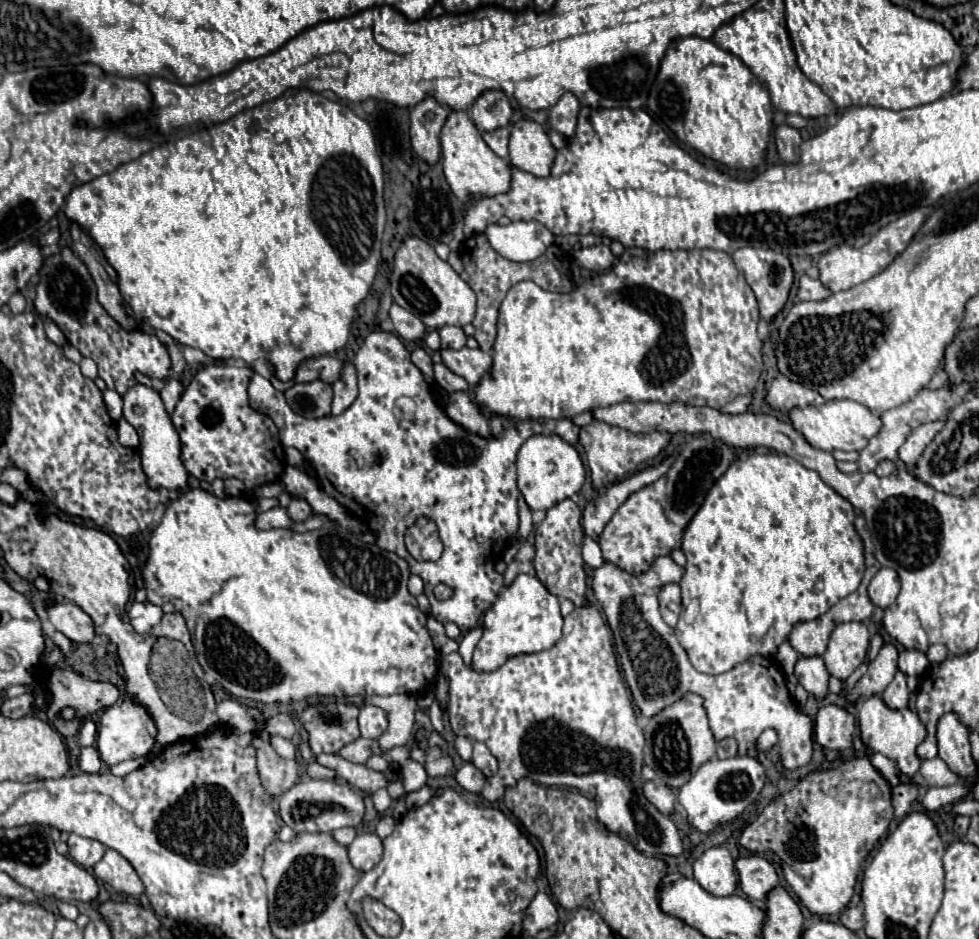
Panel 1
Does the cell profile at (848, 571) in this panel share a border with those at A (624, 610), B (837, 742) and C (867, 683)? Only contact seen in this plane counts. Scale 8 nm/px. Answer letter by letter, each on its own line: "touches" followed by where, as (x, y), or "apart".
A: touches (709, 673)
B: apart
C: apart

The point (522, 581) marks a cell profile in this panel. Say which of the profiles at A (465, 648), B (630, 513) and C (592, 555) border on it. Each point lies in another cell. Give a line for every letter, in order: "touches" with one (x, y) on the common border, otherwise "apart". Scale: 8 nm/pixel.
A: touches (475, 646)
B: apart
C: apart

